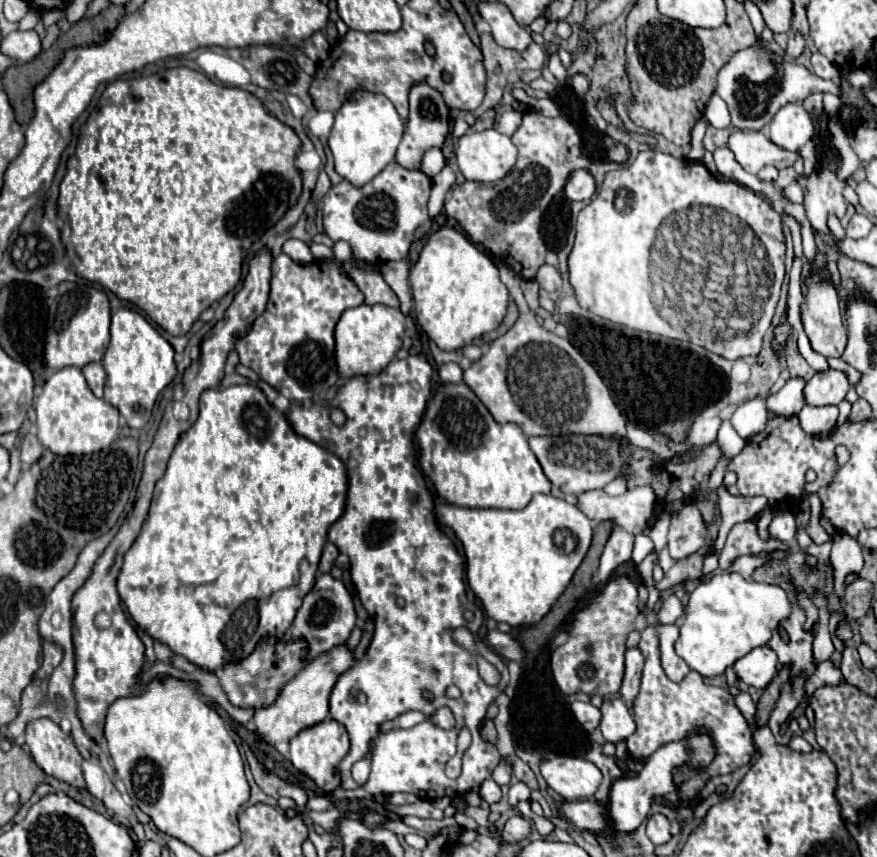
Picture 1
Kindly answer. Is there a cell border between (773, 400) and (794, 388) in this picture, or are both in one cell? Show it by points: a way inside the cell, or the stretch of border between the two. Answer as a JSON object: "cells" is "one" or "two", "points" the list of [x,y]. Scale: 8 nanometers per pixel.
{"cells":"one","points":[[783,400]]}

